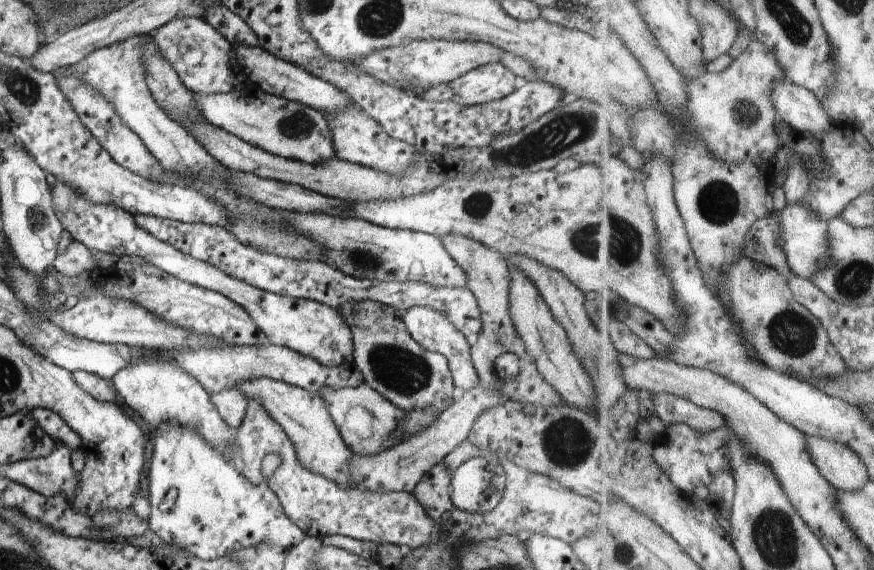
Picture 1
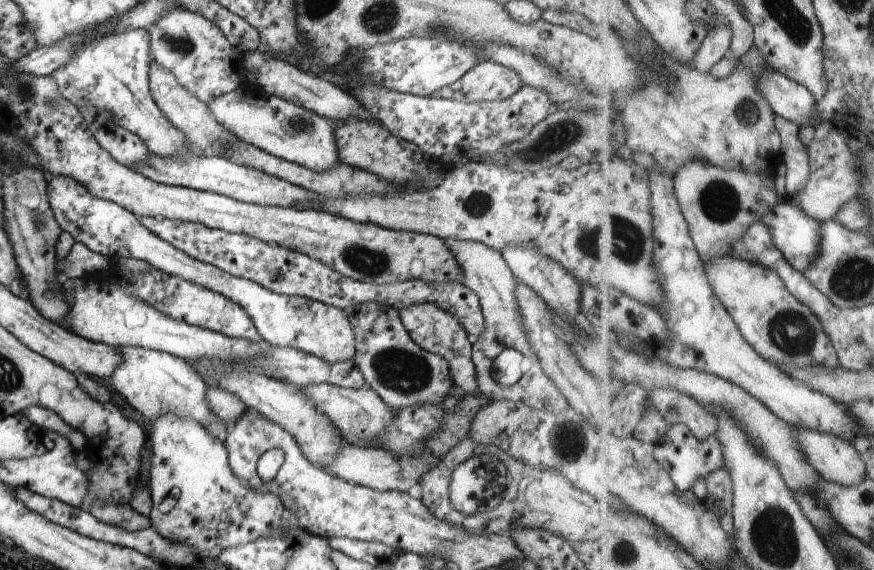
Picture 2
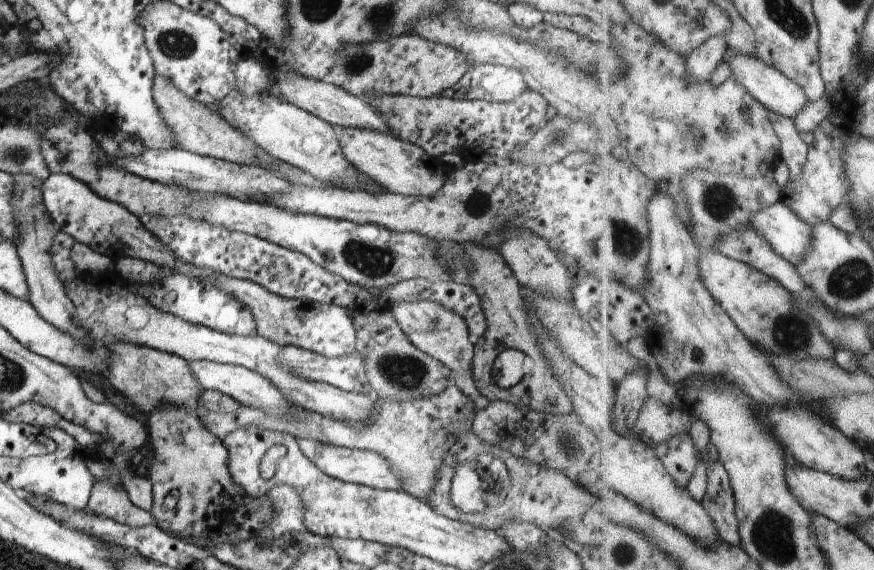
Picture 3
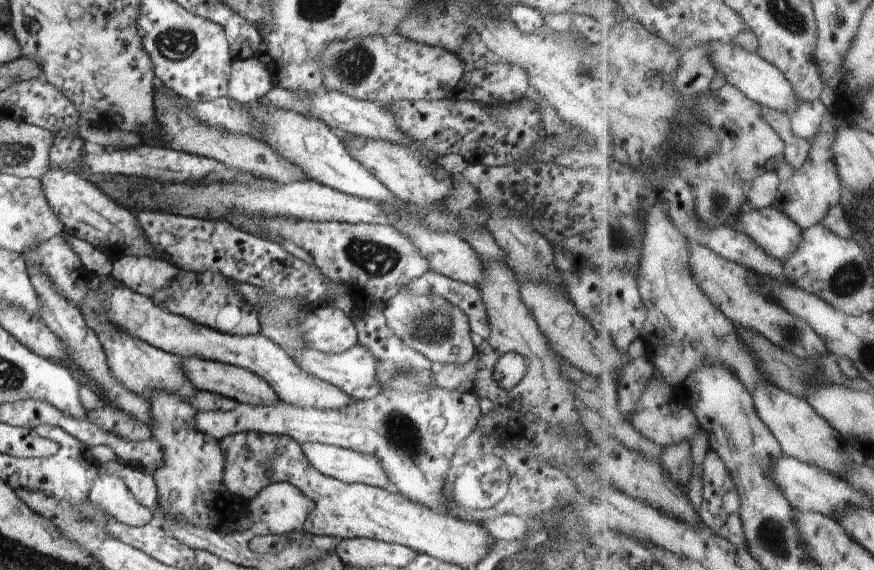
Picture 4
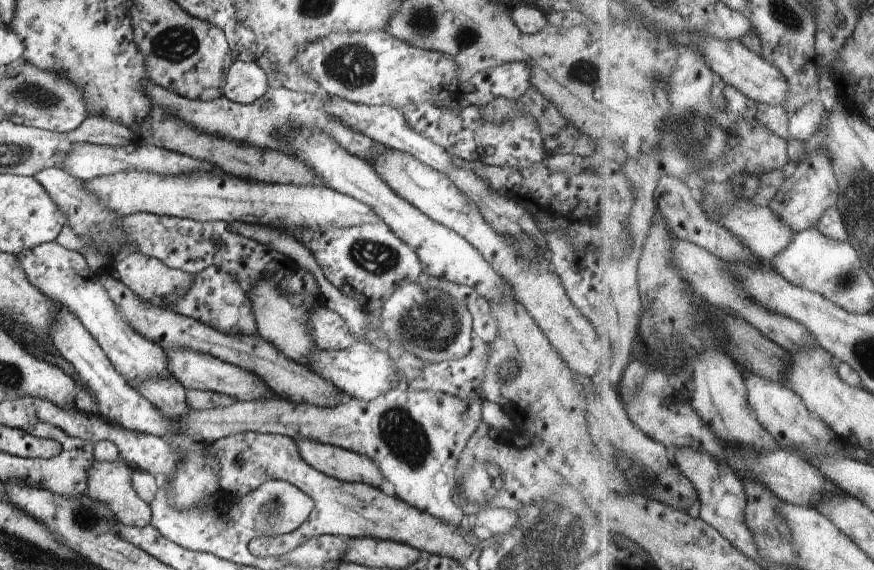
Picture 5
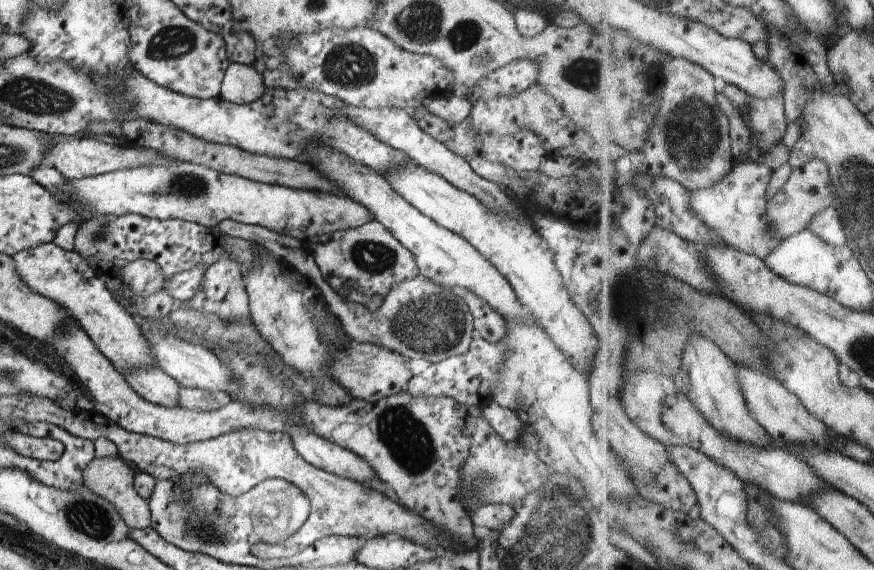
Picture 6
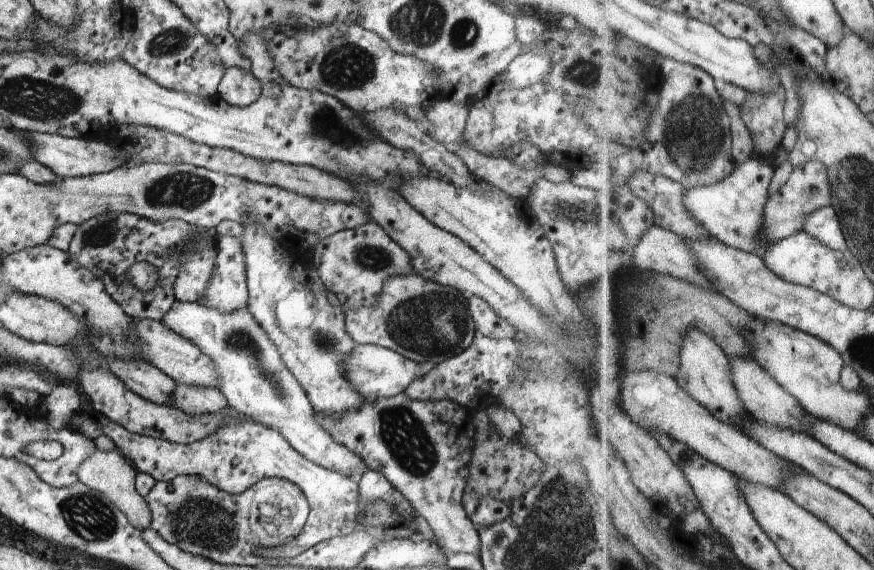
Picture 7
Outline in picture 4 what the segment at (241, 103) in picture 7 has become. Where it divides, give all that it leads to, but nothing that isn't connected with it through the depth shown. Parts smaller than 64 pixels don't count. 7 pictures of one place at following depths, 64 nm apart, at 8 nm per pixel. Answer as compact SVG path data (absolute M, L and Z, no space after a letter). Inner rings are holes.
M261 54L247 59L235 58L227 78L226 97L247 105L260 100L272 86L271 74L265 70Z

